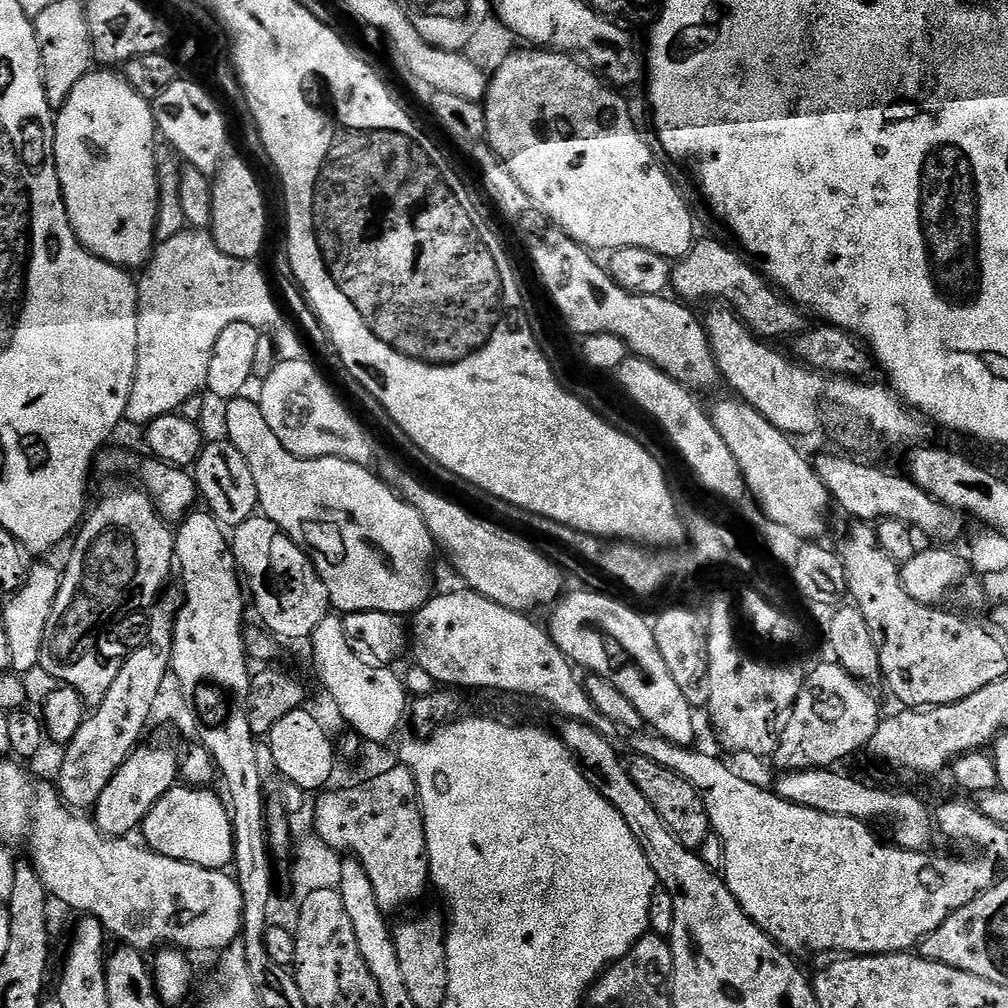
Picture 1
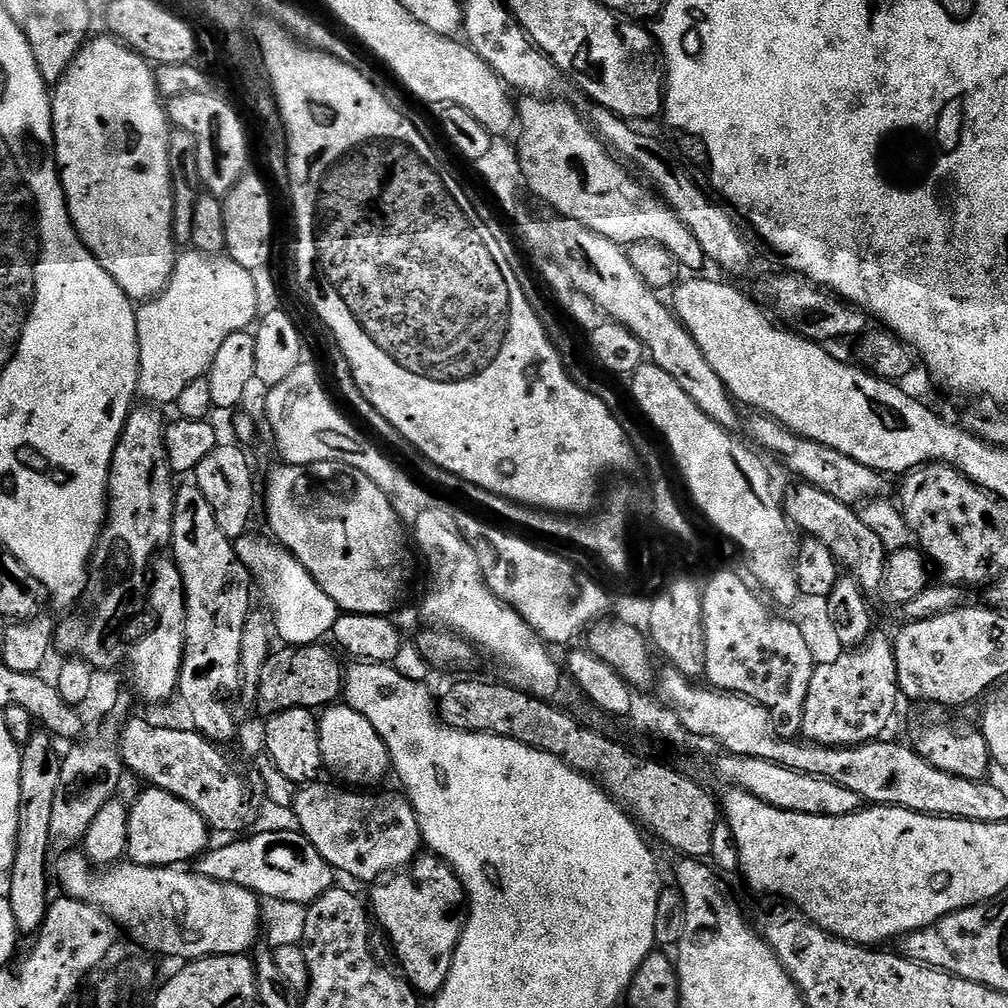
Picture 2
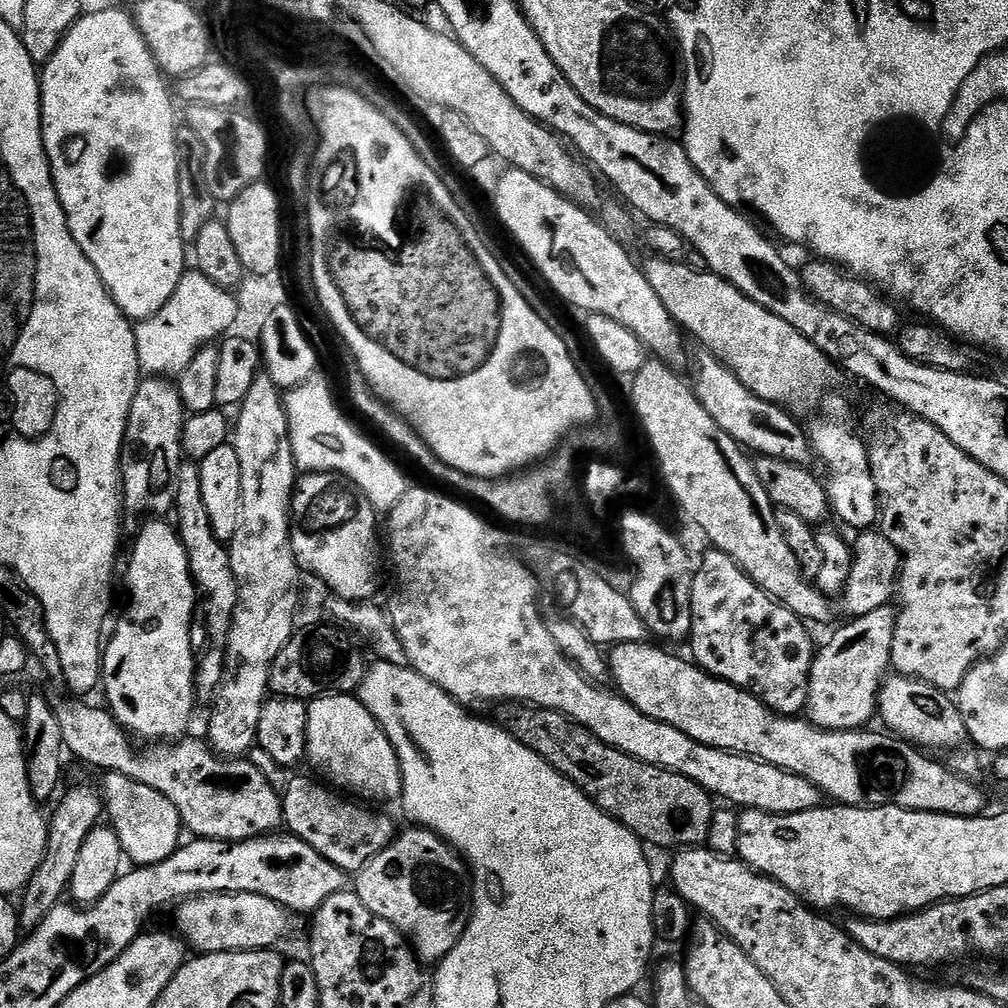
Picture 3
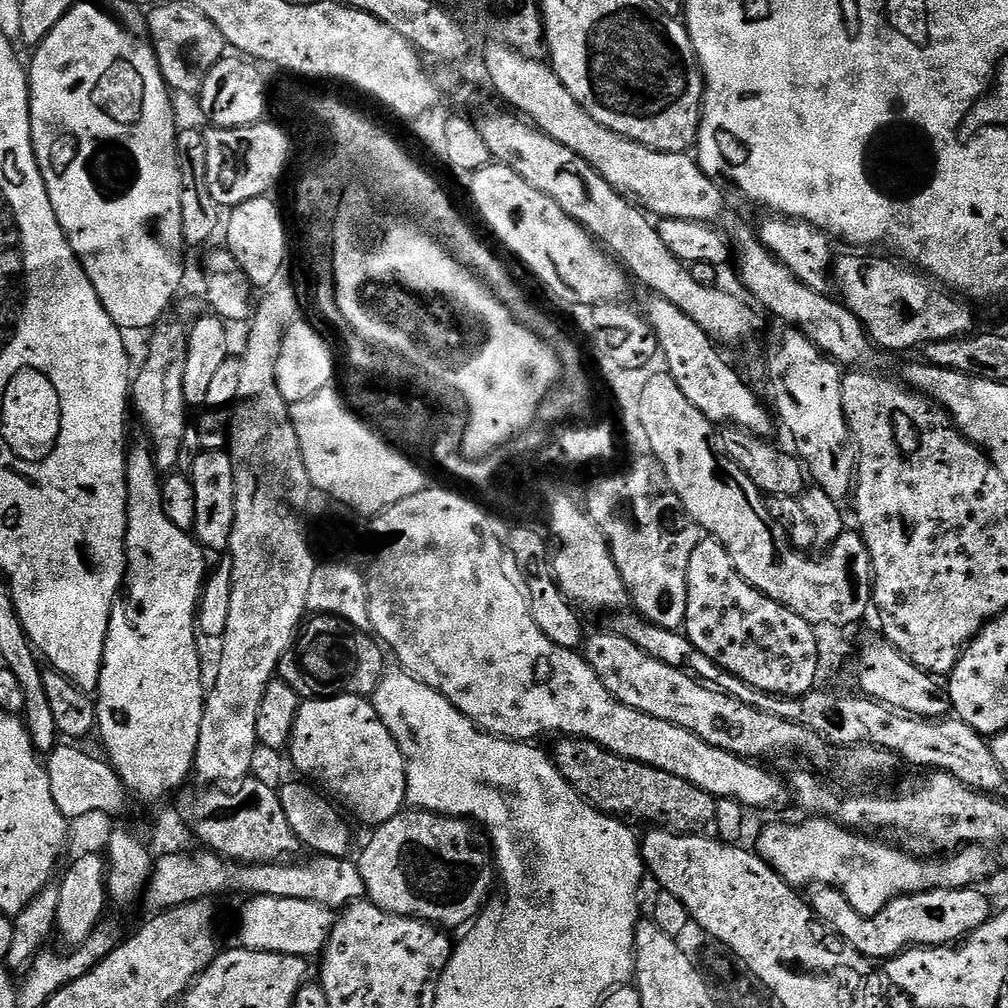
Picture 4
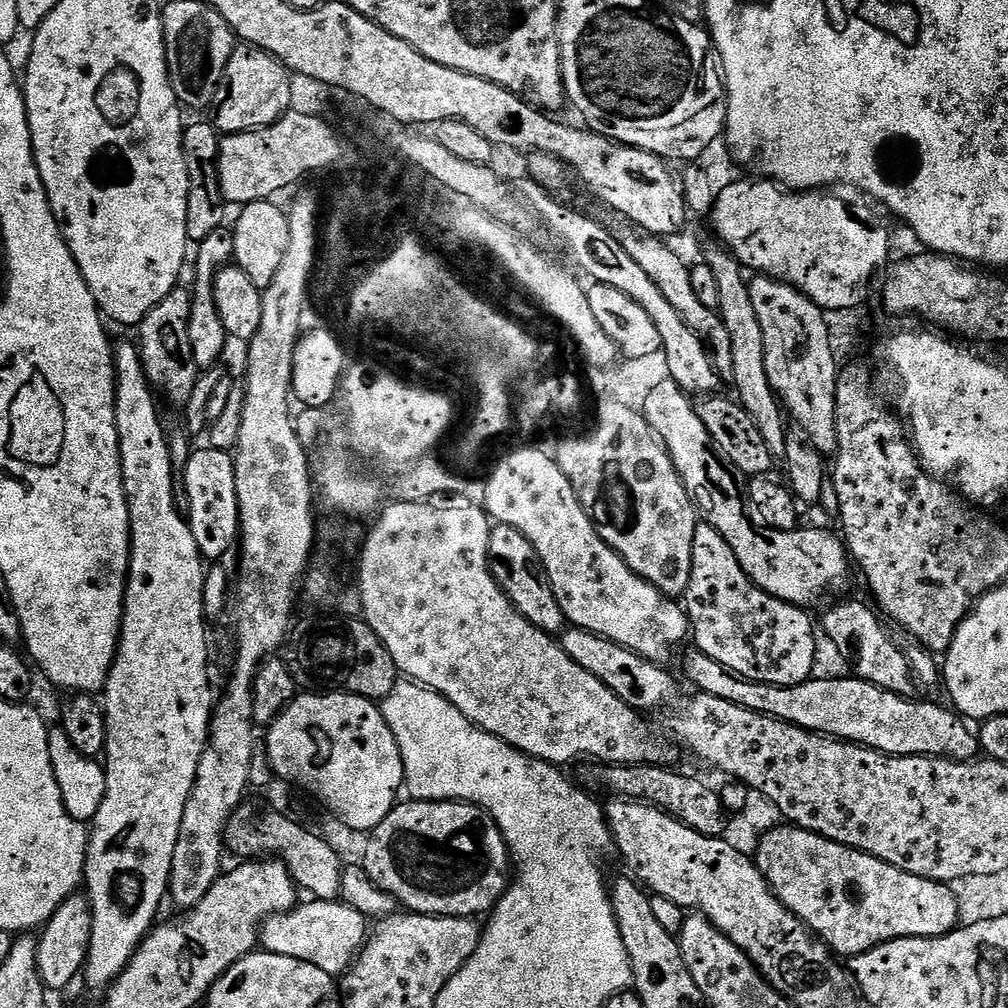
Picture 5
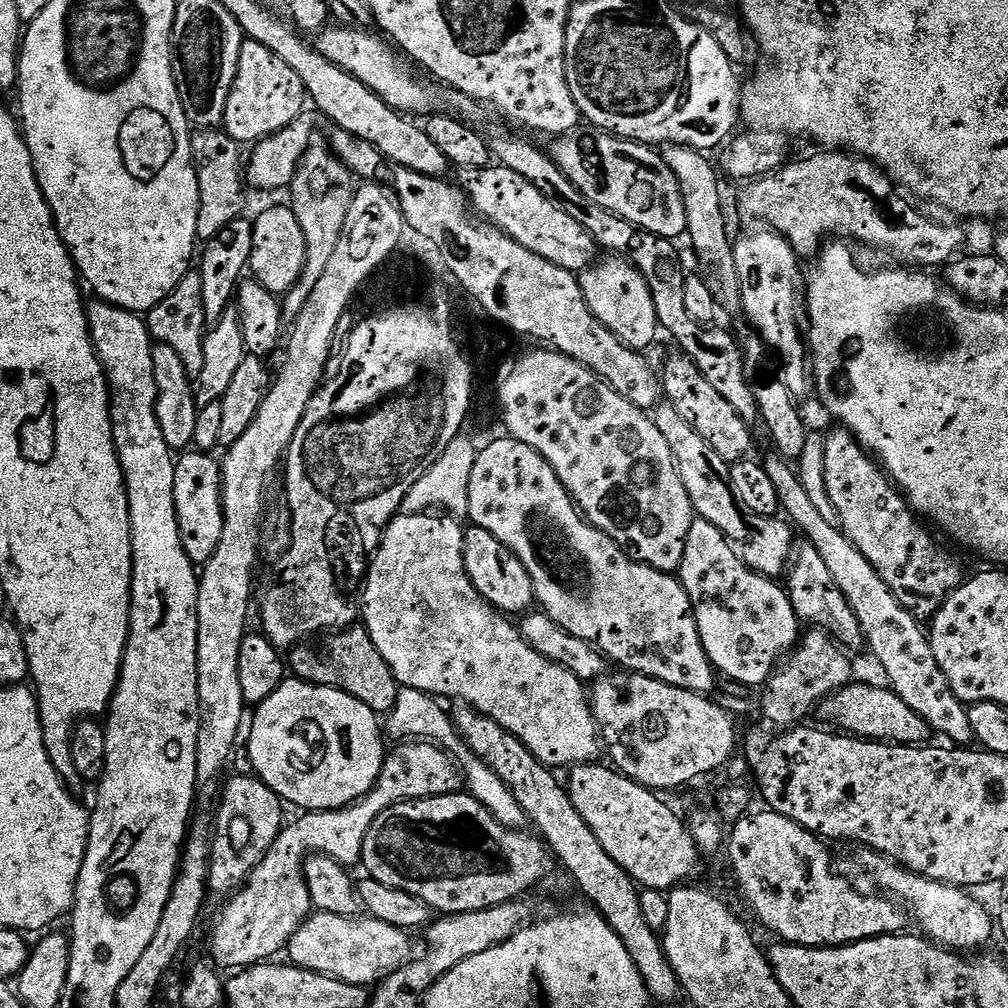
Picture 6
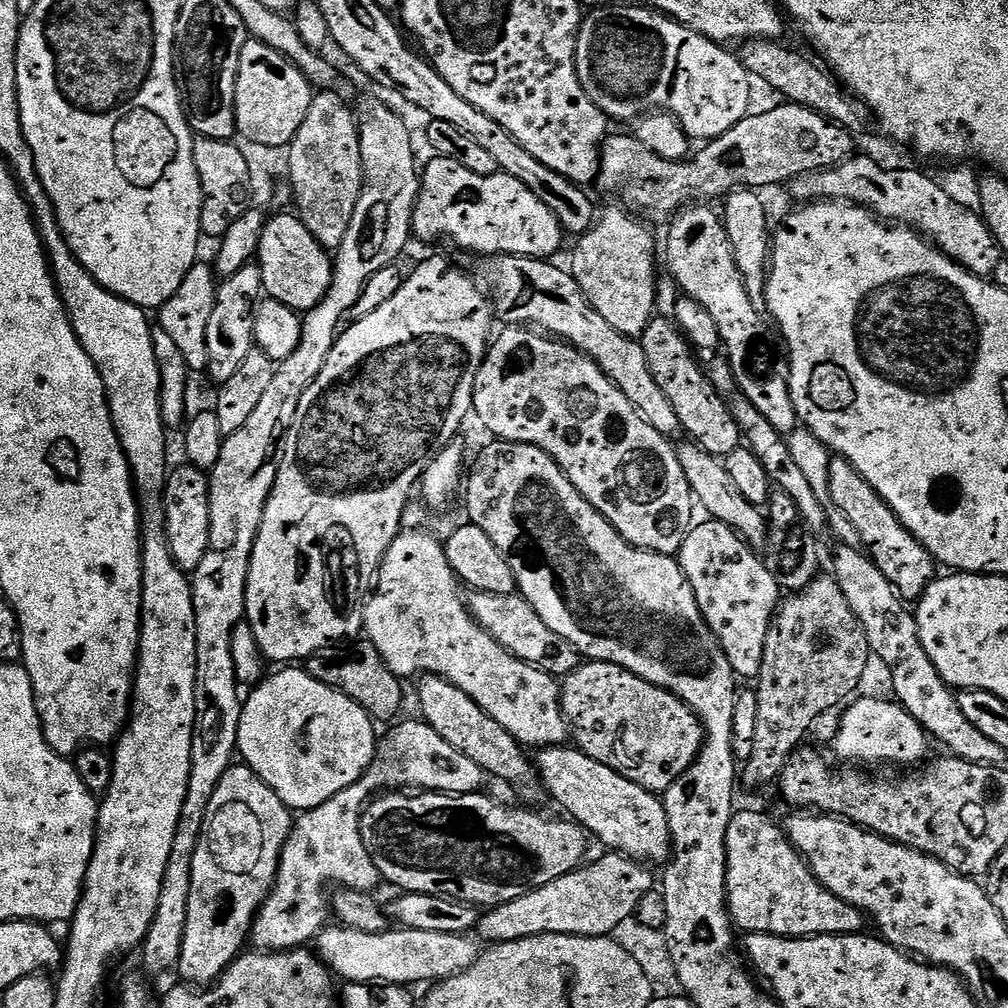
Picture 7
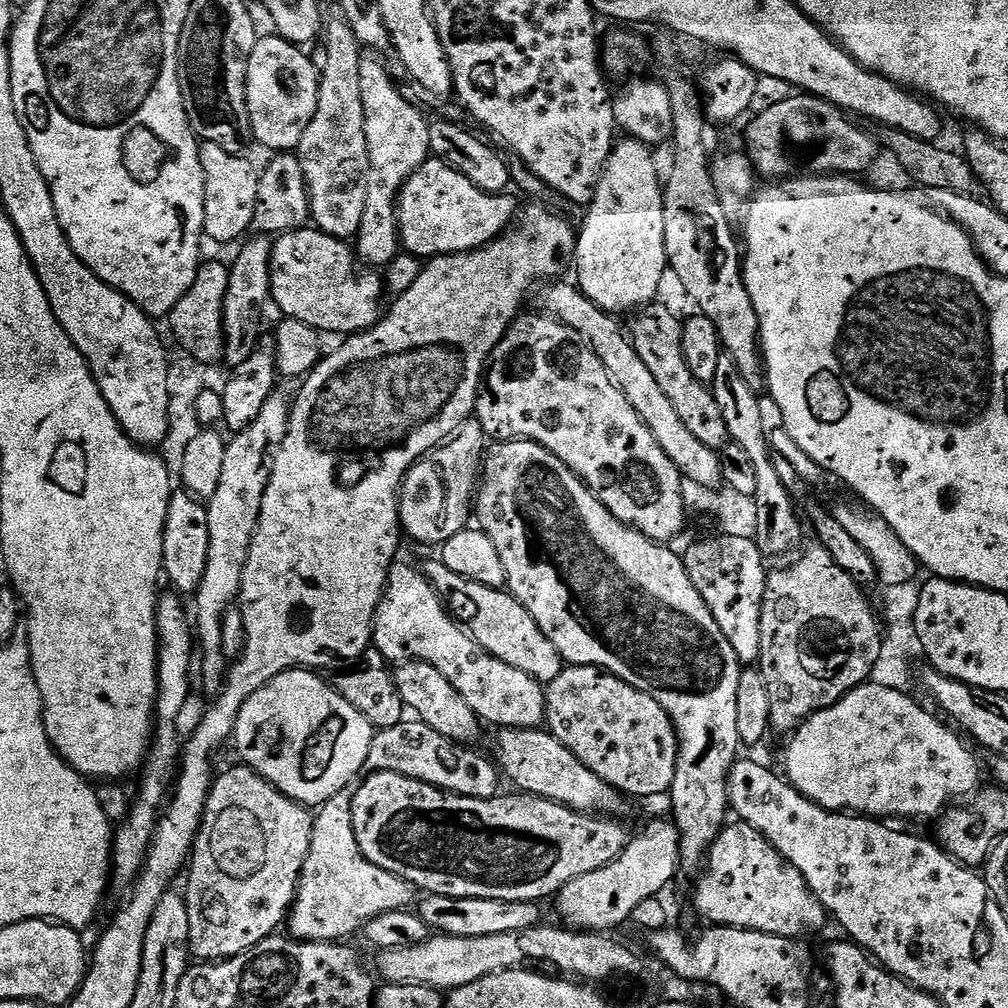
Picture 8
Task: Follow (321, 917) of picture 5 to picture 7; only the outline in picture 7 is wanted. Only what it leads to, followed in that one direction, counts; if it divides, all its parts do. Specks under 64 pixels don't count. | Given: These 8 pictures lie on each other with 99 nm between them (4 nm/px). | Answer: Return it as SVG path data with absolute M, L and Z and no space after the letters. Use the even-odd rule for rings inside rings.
M325 927L320 933L318 955L341 981L353 984L413 986L412 984L420 984L423 980L449 980L464 972L482 955L481 945L468 934L433 934L430 930L402 927L382 934L362 934L362 930L332 927Z

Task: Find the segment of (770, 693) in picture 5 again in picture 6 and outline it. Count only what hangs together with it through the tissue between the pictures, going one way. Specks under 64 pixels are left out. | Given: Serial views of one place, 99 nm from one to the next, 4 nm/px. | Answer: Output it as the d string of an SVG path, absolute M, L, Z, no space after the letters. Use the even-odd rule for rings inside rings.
M853 682L844 688L833 692L818 705L818 713L825 720L825 725L839 730L849 736L855 736L862 740L875 740L890 744L907 744L909 746L920 746L930 736L930 729L921 715L914 714L902 698L892 691L891 687L875 688L872 684L859 684Z

